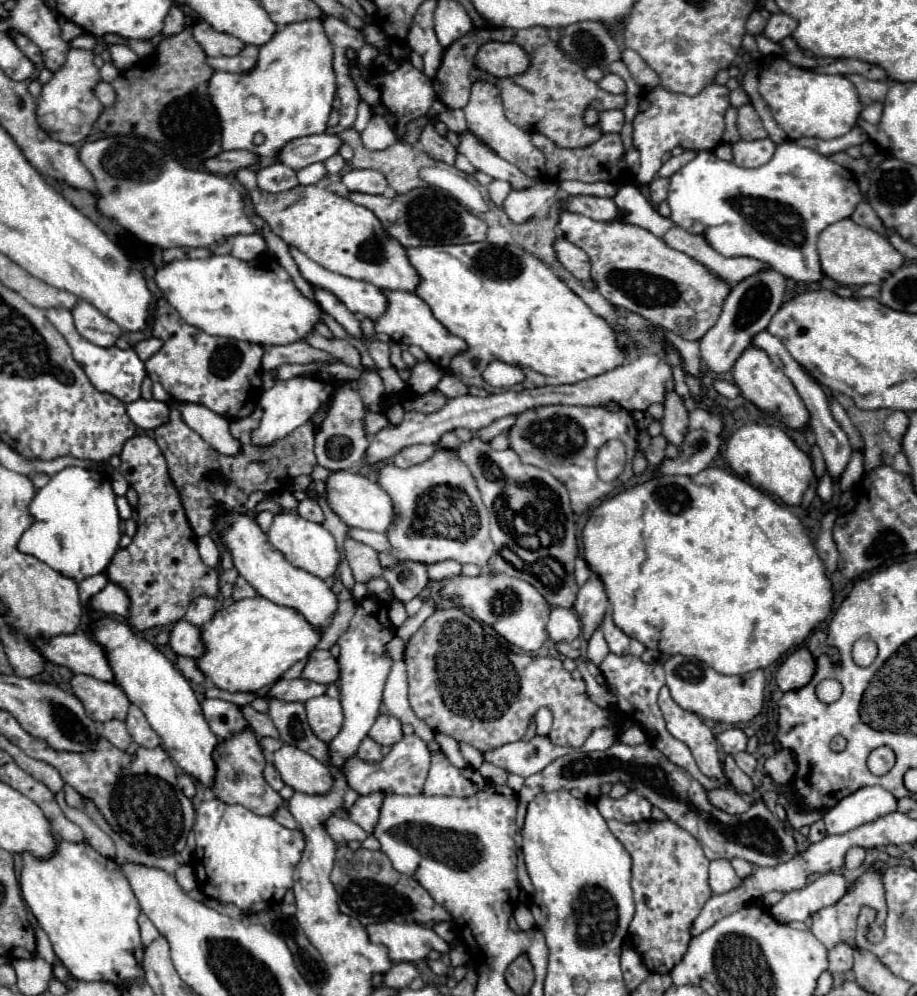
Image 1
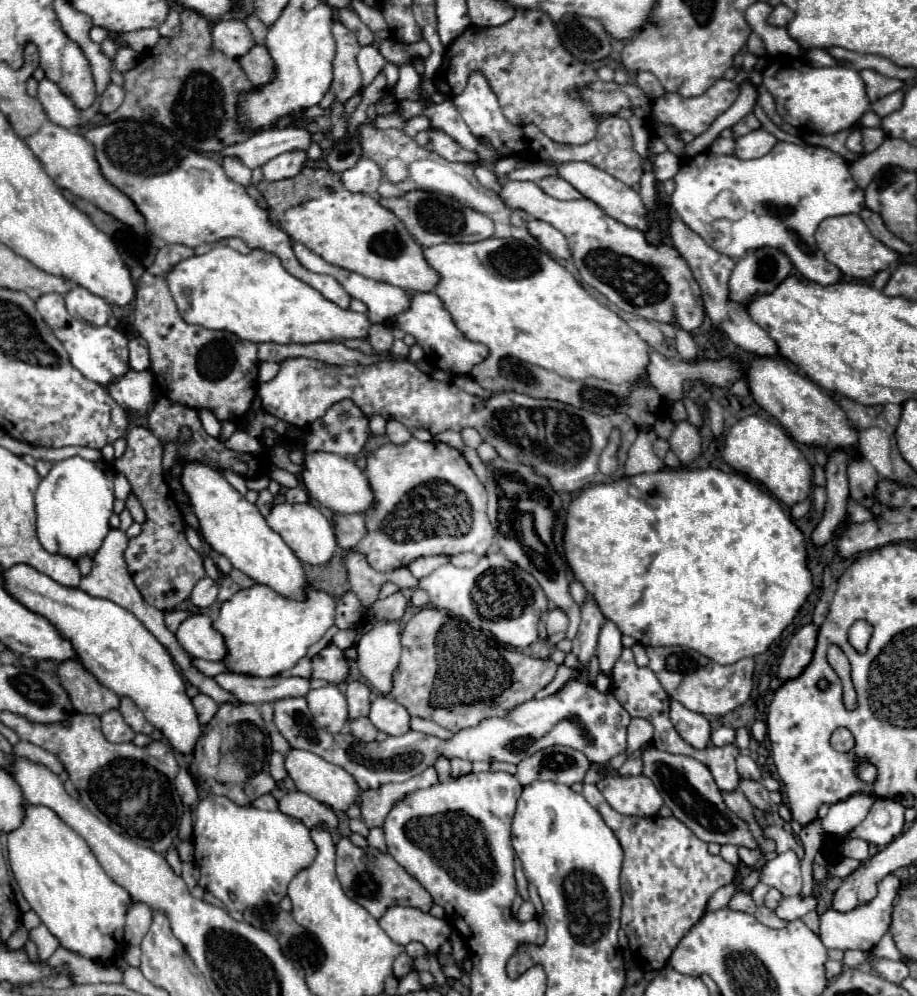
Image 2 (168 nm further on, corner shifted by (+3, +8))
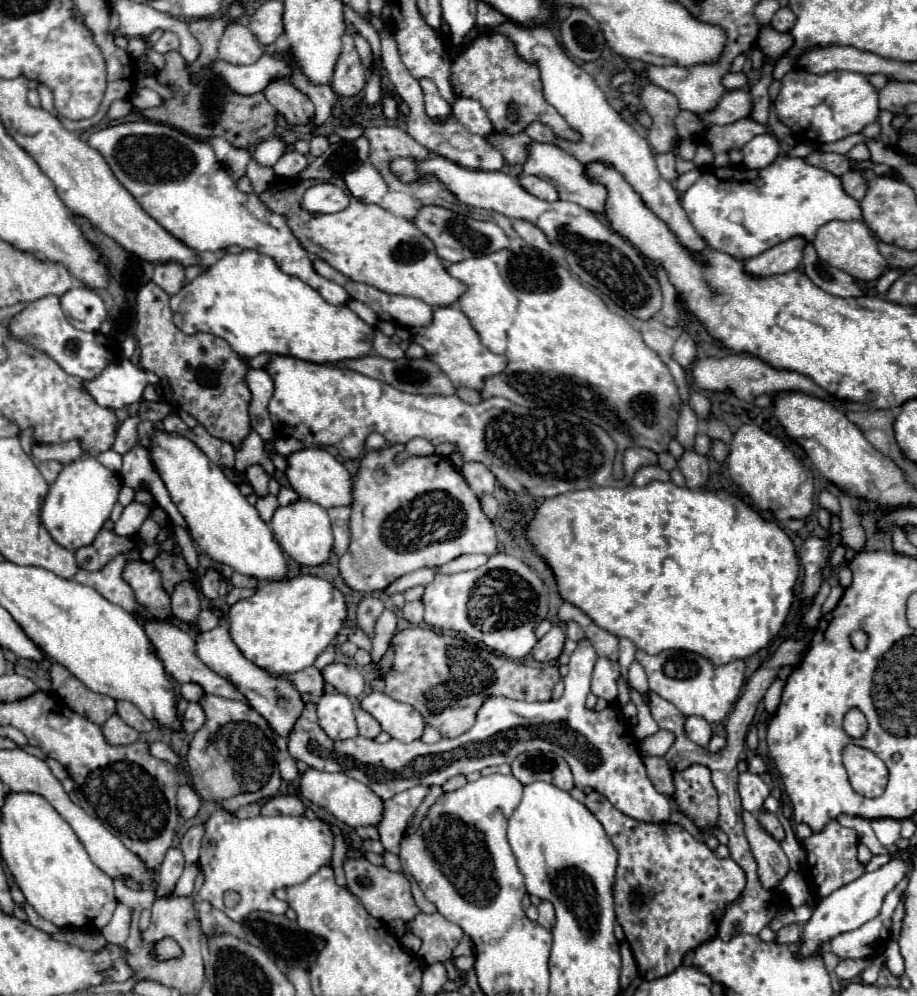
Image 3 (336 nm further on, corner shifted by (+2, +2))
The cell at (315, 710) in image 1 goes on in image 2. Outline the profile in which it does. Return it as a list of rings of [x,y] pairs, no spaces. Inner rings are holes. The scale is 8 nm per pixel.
[[[328,684],[324,688],[310,690],[306,694],[306,700],[310,714],[314,716],[318,726],[322,726],[326,732],[336,734],[342,732],[342,728],[346,728],[346,720],[348,720],[346,698],[338,690],[338,686]]]

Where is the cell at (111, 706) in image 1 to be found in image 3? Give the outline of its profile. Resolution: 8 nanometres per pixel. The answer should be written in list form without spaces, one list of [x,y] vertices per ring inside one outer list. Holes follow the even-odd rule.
[[[53,664],[49,670],[51,690],[59,696],[71,710],[89,718],[95,724],[103,724],[109,716],[115,714],[115,700],[105,694],[91,692],[83,682],[79,682],[69,670],[61,664]]]

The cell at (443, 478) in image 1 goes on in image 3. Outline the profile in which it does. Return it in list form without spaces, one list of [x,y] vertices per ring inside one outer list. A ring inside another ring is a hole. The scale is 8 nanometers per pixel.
[[[395,444],[383,450],[369,450],[353,480],[351,502],[351,544],[339,558],[339,574],[345,584],[357,592],[373,594],[383,592],[393,580],[419,568],[437,568],[461,554],[495,554],[497,536],[493,522],[483,514],[479,498],[471,492],[465,478],[453,468],[449,458],[443,456],[411,456],[403,464],[395,462],[395,456],[403,452],[403,444]]]

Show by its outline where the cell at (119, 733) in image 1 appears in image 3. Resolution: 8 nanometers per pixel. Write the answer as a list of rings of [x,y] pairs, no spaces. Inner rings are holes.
[[[113,714],[105,724],[103,724],[103,736],[109,744],[119,746],[119,744],[133,744],[139,738],[139,732],[131,726],[127,726],[117,714]]]

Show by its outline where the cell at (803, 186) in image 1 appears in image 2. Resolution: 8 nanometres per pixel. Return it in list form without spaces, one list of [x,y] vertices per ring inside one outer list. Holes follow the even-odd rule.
[[[778,142],[766,156],[756,160],[740,160],[736,156],[714,156],[698,154],[684,162],[684,166],[674,176],[676,188],[670,196],[670,208],[674,214],[696,234],[700,234],[714,250],[738,260],[748,250],[774,248],[784,252],[798,274],[816,284],[828,286],[842,278],[840,270],[832,266],[814,242],[814,232],[818,224],[828,216],[858,214],[864,208],[864,190],[856,186],[848,162],[826,148],[818,146],[798,146],[790,142]]]

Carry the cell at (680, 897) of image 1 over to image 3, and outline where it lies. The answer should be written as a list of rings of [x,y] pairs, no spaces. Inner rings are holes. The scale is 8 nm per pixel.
[[[599,792],[587,794],[585,806],[603,824],[607,836],[611,838],[613,846],[619,852],[617,874],[613,884],[615,916],[625,932],[627,942],[631,944],[633,956],[639,966],[639,976],[643,980],[655,980],[655,978],[667,976],[683,964],[683,958],[687,952],[699,948],[703,942],[709,942],[711,938],[717,936],[719,920],[725,914],[725,908],[731,902],[737,902],[741,898],[741,892],[747,882],[745,874],[731,858],[723,858],[723,860],[717,858],[707,848],[705,842],[699,842],[697,838],[693,838],[679,824],[639,822],[615,810],[615,806],[611,806],[611,802]]]

